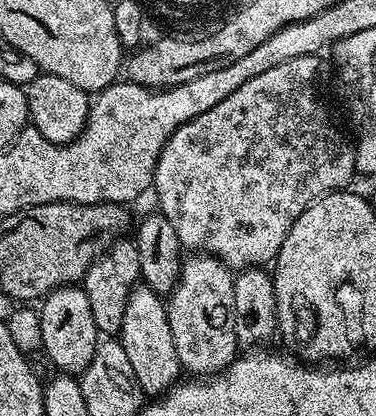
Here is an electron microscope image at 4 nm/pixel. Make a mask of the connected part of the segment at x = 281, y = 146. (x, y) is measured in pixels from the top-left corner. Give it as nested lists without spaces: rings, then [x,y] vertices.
[[[318,55],[292,58],[289,62],[281,62],[281,66],[273,66],[273,70],[265,70],[265,74],[257,74],[257,78],[249,78],[245,86],[233,90],[229,98],[221,98],[221,102],[217,102],[213,110],[205,110],[205,114],[185,122],[171,135],[169,142],[165,142],[157,158],[153,193],[155,192],[156,198],[159,199],[158,211],[162,212],[165,218],[169,218],[173,230],[177,230],[177,238],[184,249],[191,248],[187,250],[198,250],[200,253],[216,256],[232,270],[270,265],[285,242],[285,234],[293,230],[293,222],[297,222],[297,218],[305,214],[307,207],[330,192],[344,191],[350,185],[347,183],[357,176],[355,145],[348,137],[346,140],[339,133],[338,126],[331,121],[331,116],[327,113],[318,90],[315,89],[315,83],[319,80],[319,59]]]

